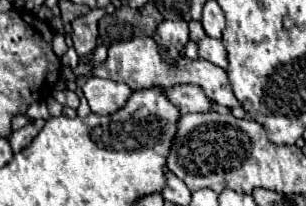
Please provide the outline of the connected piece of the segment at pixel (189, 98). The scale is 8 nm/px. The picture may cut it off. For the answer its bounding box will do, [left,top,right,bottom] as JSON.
[163,85,211,113]

